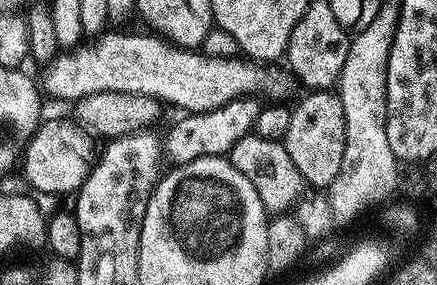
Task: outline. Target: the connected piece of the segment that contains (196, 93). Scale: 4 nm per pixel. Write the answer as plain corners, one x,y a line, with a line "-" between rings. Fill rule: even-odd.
107,32
102,35
98,40
92,41
90,44
80,45
78,48
71,50
70,52
60,53
59,57
46,69
47,74
47,90
46,93
53,98
67,98
72,100
78,100
85,96
93,96
97,92
133,92
134,94
144,94
150,98
158,98
160,103
166,104
167,102
171,106
180,106
183,112
187,114
200,114
201,112
209,112
210,110
216,110
221,108
225,104
229,104
233,100
238,98
254,98
258,96
263,100
287,100
287,97
294,92
295,86
297,87
297,79
290,69
282,68
278,70
278,65
264,64
262,62
254,61
246,56
240,56
237,58
214,58
213,56
205,56
202,52
192,52
190,49
174,46
171,42
168,42
166,38
160,38
151,32
142,32
143,34
111,34

